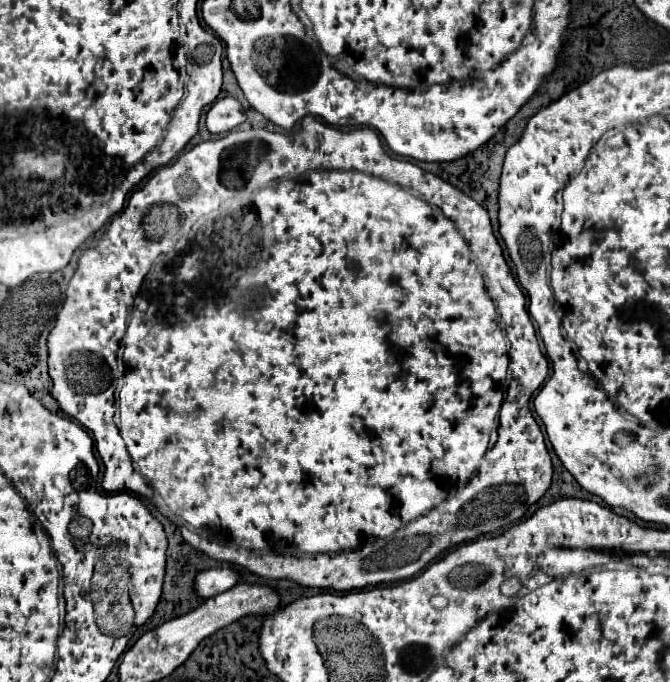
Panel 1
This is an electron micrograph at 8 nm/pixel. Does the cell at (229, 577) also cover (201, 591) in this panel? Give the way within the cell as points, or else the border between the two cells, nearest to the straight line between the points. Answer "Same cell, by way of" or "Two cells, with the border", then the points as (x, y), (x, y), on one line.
Same cell, by way of (209, 578)

